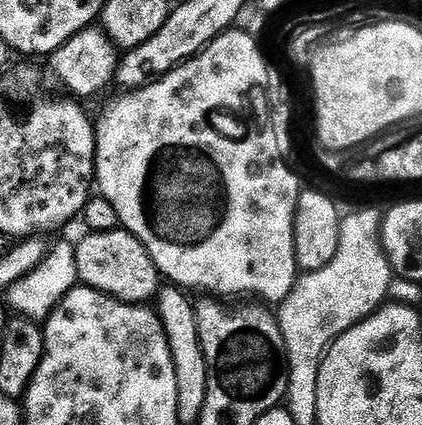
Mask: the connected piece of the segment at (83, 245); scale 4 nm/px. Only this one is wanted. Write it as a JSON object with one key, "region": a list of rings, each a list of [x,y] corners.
{"region":[[[125,230],[117,232],[93,232],[83,235],[82,241],[77,241],[76,264],[78,266],[79,281],[87,288],[95,288],[97,292],[103,292],[106,296],[112,296],[116,300],[123,300],[126,304],[145,305],[153,301],[160,292],[160,273],[152,262],[148,250],[140,243],[132,233]]]}

